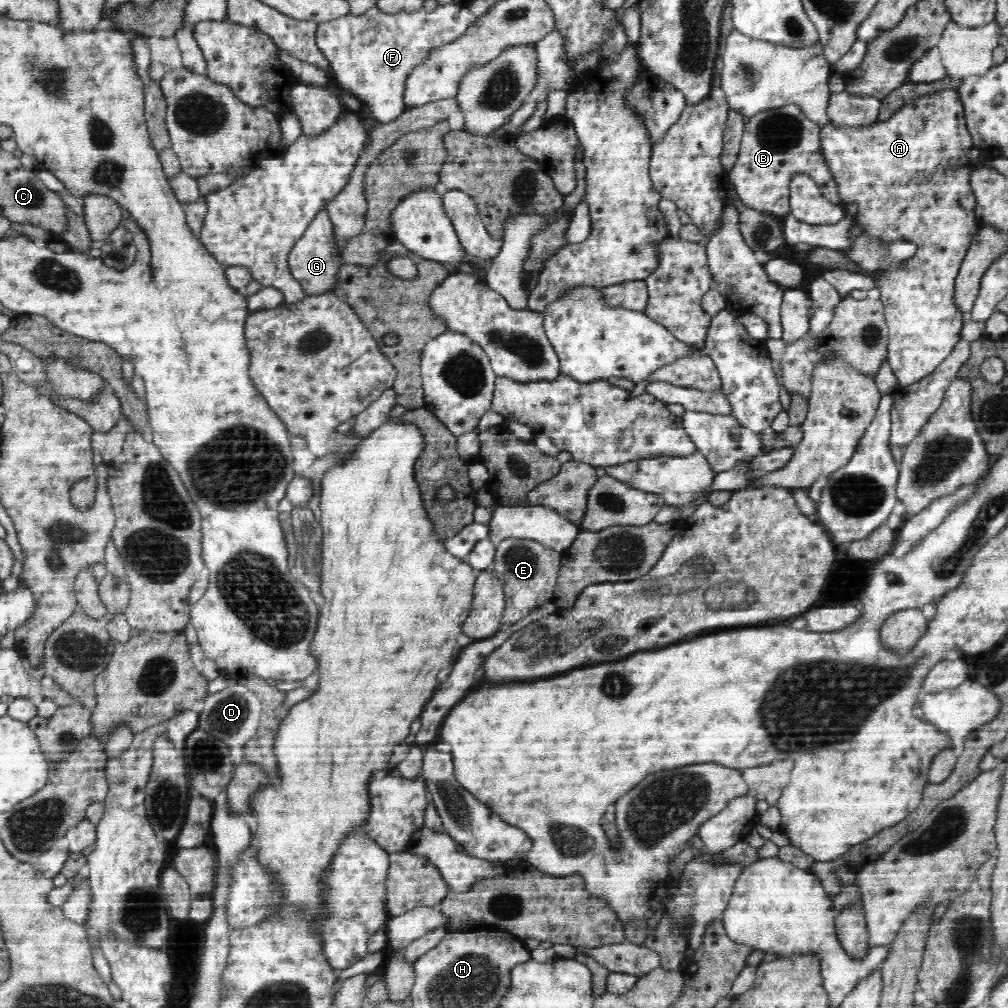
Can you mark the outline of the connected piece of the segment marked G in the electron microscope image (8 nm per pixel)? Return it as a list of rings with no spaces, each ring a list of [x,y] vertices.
[[[324,205],[308,225],[304,236],[292,247],[287,258],[292,276],[302,285],[306,296],[333,292],[340,276],[340,268],[345,264],[335,242],[334,225],[330,220],[327,205]]]

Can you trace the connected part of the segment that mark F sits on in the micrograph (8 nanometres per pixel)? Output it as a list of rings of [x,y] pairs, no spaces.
[[[454,3],[438,5],[433,11],[420,8],[418,12],[402,10],[394,14],[384,14],[375,5],[370,10],[366,10],[366,14],[362,16],[354,16],[350,13],[319,23],[316,31],[316,45],[331,63],[331,80],[334,80],[344,92],[354,95],[363,104],[370,106],[371,114],[378,118],[380,123],[389,123],[406,109],[403,96],[409,72],[428,57],[434,48],[454,42],[475,20],[467,6],[462,7]]]

